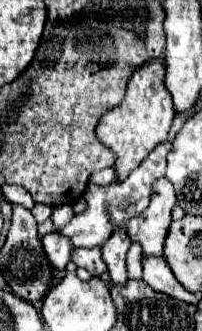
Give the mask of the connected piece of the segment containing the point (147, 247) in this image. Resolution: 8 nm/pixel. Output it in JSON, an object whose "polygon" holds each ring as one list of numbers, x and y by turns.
{"polygon":[[167,177,155,181,149,207,135,219,127,221,131,241,141,243,143,255,163,255,163,241,171,223,171,209,177,197]]}

